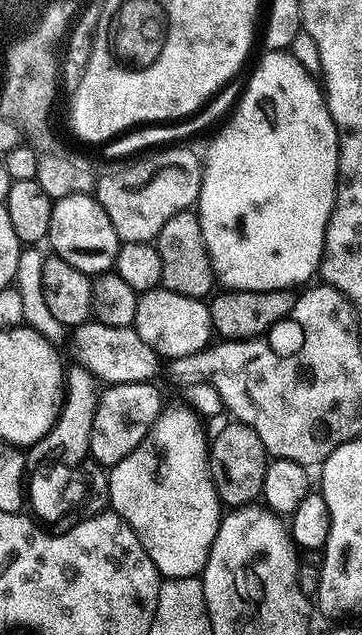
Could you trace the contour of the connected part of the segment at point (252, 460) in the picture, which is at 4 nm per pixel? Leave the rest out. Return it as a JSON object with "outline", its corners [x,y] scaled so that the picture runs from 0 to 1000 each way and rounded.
{"outline":[[[630,663],[630,671],[608,674],[577,696],[577,732],[583,754],[608,792],[627,800],[696,795],[724,780],[732,743],[743,717],[721,687],[674,665]]]}

